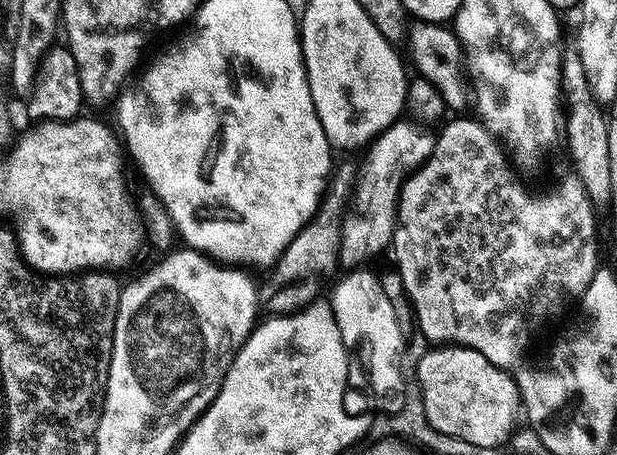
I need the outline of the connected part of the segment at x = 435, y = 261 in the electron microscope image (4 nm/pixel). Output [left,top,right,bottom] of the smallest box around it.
[392,117,600,370]

